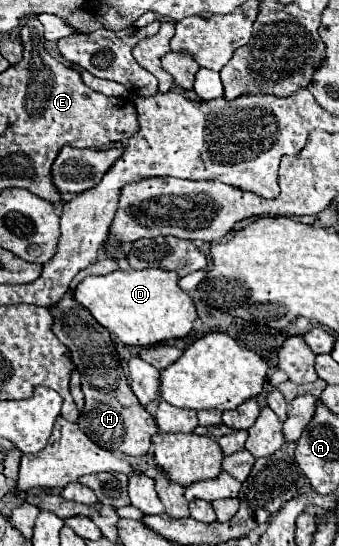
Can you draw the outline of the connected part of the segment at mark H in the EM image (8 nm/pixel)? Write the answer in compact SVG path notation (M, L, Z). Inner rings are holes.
M104 258L104 260L90 264L80 274L76 274L68 296L64 296L56 306L50 308L50 312L54 316L52 330L58 336L58 340L62 344L66 344L66 348L70 348L76 370L82 376L82 392L86 398L84 410L78 418L78 426L82 428L82 432L90 440L94 440L98 446L102 446L110 452L120 452L126 456L144 456L150 448L150 438L154 434L158 434L156 420L146 412L146 408L142 408L142 404L138 402L138 398L130 390L128 380L126 380L122 366L120 366L120 358L114 350L110 332L106 328L102 328L90 316L90 312L84 310L80 304L76 304L74 298L70 296L72 290L78 286L78 282L82 282L86 276L108 274L108 272L114 272L116 268L118 268L118 260Z

